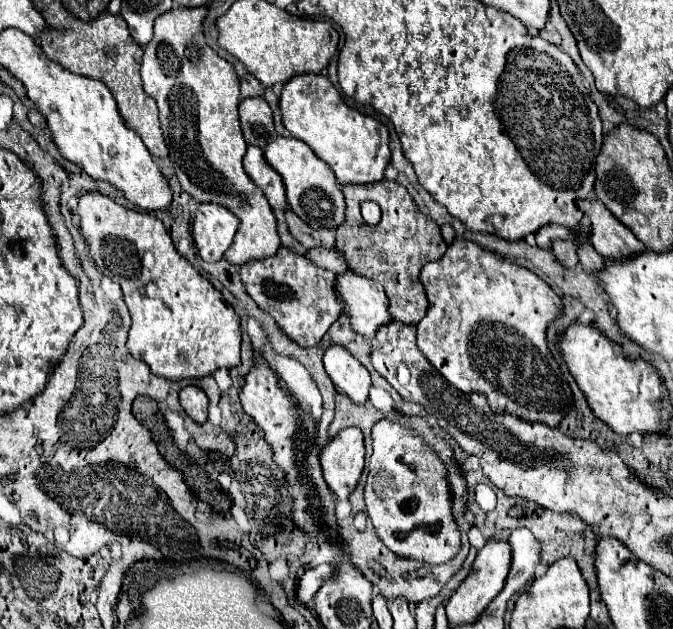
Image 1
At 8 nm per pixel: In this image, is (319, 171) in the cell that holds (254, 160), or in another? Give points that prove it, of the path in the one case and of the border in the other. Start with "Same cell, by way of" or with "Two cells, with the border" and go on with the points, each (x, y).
Two cells, with the border (264, 149), (267, 162), (279, 172), (283, 179), (288, 207)

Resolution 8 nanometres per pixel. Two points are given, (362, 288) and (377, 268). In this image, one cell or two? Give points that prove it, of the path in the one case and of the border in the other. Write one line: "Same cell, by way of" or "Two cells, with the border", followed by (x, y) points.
Two cells, with the border (350, 269), (353, 269), (353, 272), (359, 273), (359, 276), (378, 280), (382, 284), (388, 298), (393, 320)

